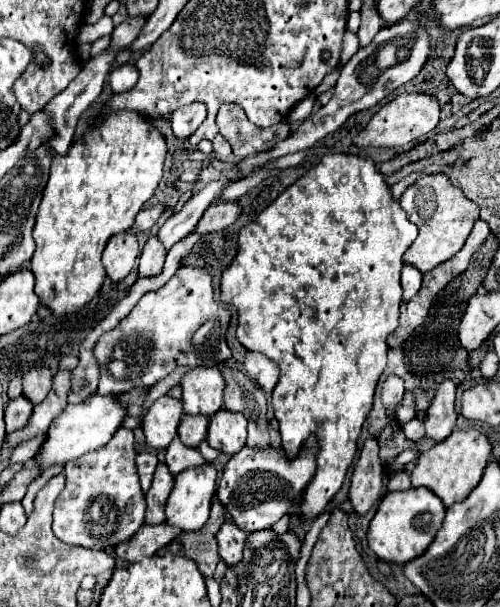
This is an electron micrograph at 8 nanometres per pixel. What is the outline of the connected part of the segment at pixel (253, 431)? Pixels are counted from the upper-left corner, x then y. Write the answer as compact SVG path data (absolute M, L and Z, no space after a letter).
M226 363L218 365L226 389L224 389L224 407L228 411L240 411L248 419L248 445L250 447L266 447L270 445L270 437L266 433L266 397L264 391L250 381L240 369L232 369Z

